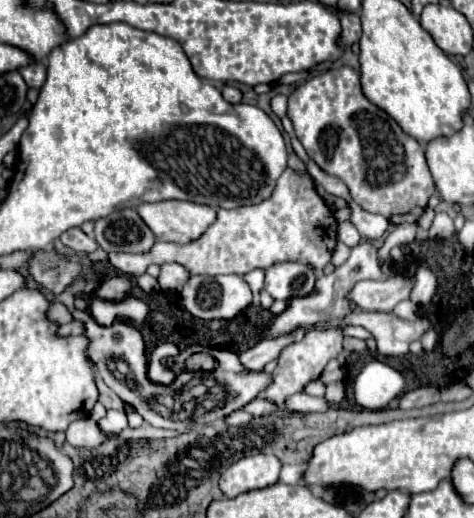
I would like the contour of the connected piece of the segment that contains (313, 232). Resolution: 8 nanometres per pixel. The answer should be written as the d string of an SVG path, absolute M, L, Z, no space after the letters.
M290 168L280 176L278 188L270 200L254 208L218 210L216 222L194 242L186 246L158 240L146 254L112 252L110 264L126 276L142 276L150 264L178 262L192 274L246 274L254 268L270 268L278 262L298 260L322 270L336 246L336 218L326 202L316 194L308 176L300 176Z

